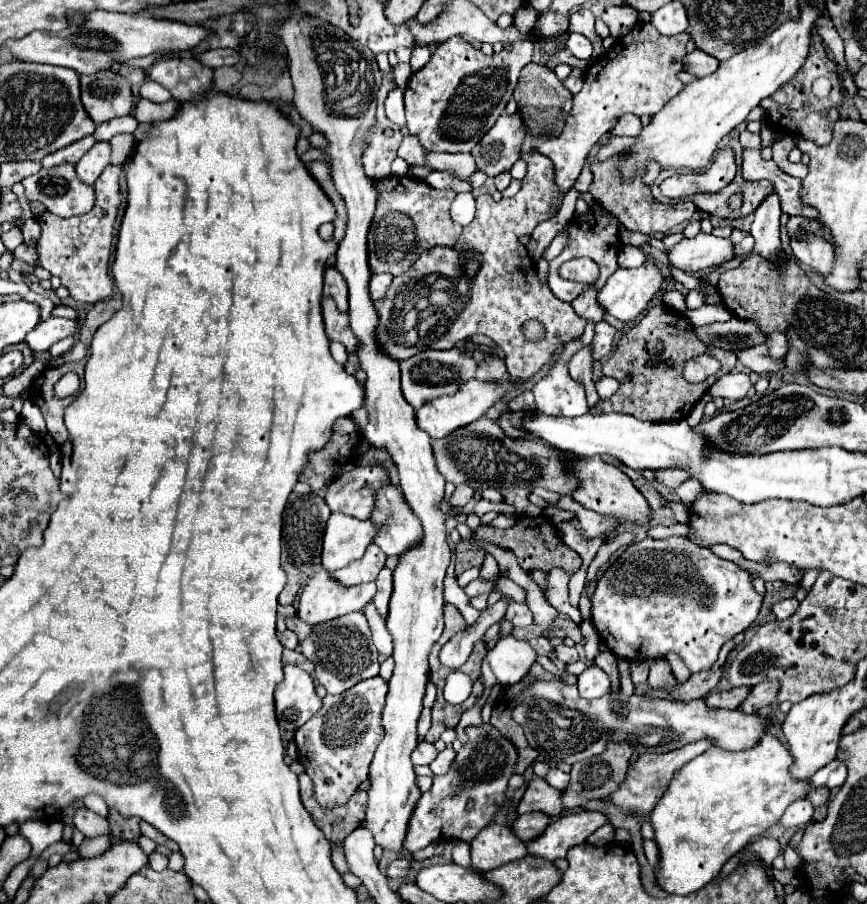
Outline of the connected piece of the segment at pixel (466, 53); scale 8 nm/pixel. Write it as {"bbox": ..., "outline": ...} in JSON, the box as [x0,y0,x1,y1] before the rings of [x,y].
{"bbox":[405,36,535,152],"outline":[[[461,36],[449,38],[431,60],[415,72],[405,88],[407,128],[429,152],[471,152],[505,110],[519,72],[531,62],[535,44],[517,40],[511,50],[485,56]]]}

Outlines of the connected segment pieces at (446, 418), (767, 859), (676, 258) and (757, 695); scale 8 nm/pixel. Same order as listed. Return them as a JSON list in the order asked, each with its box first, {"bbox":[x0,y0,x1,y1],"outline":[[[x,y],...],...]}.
[{"bbox":[415,378,515,438],"outline":[[[507,378],[507,380],[501,380],[501,382],[469,380],[469,382],[459,386],[457,394],[435,398],[435,400],[423,404],[419,410],[415,410],[417,426],[421,430],[425,430],[431,438],[445,438],[445,434],[451,434],[453,430],[463,428],[463,426],[475,422],[477,418],[481,418],[483,414],[487,414],[491,410],[491,406],[497,404],[501,400],[501,396],[513,388],[513,384],[515,384],[513,378]]]},{"bbox":[745,836,779,884],"outline":[[[763,836],[763,838],[759,838],[755,844],[747,846],[745,850],[753,850],[753,852],[757,852],[757,854],[761,856],[761,860],[765,862],[765,874],[767,874],[767,880],[769,880],[769,884],[773,884],[773,880],[771,880],[771,876],[769,876],[769,866],[771,866],[771,862],[773,862],[773,858],[779,856],[779,842],[777,842],[775,838],[767,838],[767,836]]]},{"bbox":[650,234,735,272],"outline":[[[697,234],[695,238],[683,238],[673,248],[665,248],[662,240],[652,239],[650,245],[667,254],[669,264],[683,272],[699,272],[711,266],[723,266],[735,258],[729,238],[717,238],[713,234]]]},{"bbox":[737,682,779,714],"outline":[[[761,682],[757,686],[751,688],[749,692],[749,698],[745,698],[745,702],[741,702],[741,706],[737,710],[745,712],[745,714],[751,714],[751,712],[757,712],[761,706],[767,706],[767,704],[773,704],[775,698],[777,698],[777,690],[779,690],[779,684],[777,682]]]}]

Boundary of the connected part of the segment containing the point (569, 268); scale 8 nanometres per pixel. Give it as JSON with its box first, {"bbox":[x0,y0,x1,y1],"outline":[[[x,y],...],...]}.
{"bbox":[561,258,599,284],"outline":[[[573,258],[561,266],[561,276],[565,280],[575,280],[575,282],[587,284],[587,282],[595,282],[597,274],[599,274],[597,264],[589,258]]]}

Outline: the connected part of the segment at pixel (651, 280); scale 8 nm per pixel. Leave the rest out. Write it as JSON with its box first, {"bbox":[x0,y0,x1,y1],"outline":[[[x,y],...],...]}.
{"bbox":[597,262,663,322],"outline":[[[651,262],[635,270],[619,268],[597,292],[597,302],[609,316],[629,322],[647,308],[661,282],[663,274]]]}

